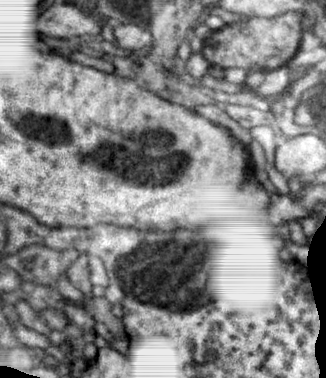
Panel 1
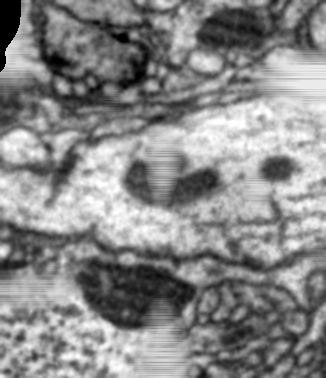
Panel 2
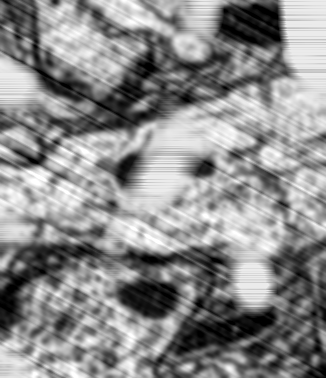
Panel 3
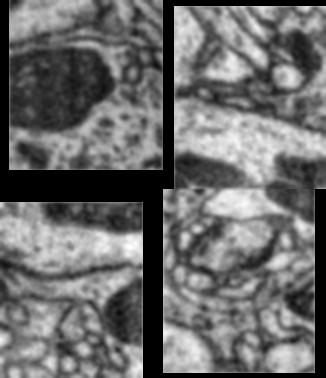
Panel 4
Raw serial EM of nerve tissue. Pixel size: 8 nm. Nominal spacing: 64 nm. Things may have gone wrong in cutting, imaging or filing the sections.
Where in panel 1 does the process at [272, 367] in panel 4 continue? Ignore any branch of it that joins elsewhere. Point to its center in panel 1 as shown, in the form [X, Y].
[304, 155]

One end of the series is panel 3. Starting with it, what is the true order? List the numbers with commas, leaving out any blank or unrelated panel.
3, 2, 1, 4

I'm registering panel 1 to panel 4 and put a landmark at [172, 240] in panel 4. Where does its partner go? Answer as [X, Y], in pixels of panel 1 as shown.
[193, 30]

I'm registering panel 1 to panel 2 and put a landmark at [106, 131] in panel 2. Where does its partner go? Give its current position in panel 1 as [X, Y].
[227, 120]

